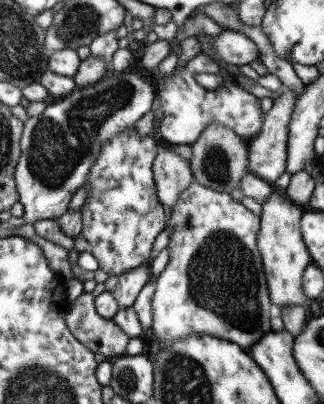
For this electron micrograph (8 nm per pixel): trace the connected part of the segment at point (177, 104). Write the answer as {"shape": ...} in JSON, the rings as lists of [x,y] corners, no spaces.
{"shape":[[[199,53],[191,58],[177,75],[164,79],[157,88],[160,96],[161,109],[164,117],[160,121],[159,131],[163,139],[171,144],[194,144],[204,133],[211,122],[221,122],[231,128],[237,135],[253,137],[258,133],[259,125],[263,125],[259,117],[259,97],[245,93],[239,86],[223,79],[223,85],[215,89],[205,89],[197,83],[197,73],[213,73],[220,75],[219,64],[215,63],[207,54]]]}

